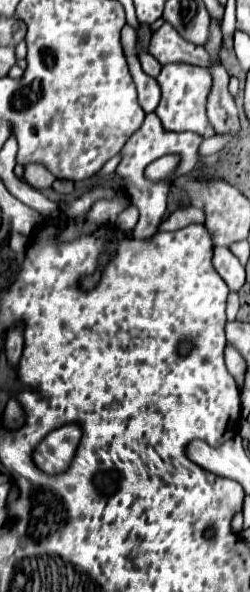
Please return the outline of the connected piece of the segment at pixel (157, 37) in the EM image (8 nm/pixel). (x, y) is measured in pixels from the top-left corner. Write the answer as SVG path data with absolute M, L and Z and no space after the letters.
M164 22L152 34L148 50L160 64L170 64L170 62L184 62L184 64L194 64L194 66L206 66L208 64L206 50L184 40L176 32L176 28L168 22Z

